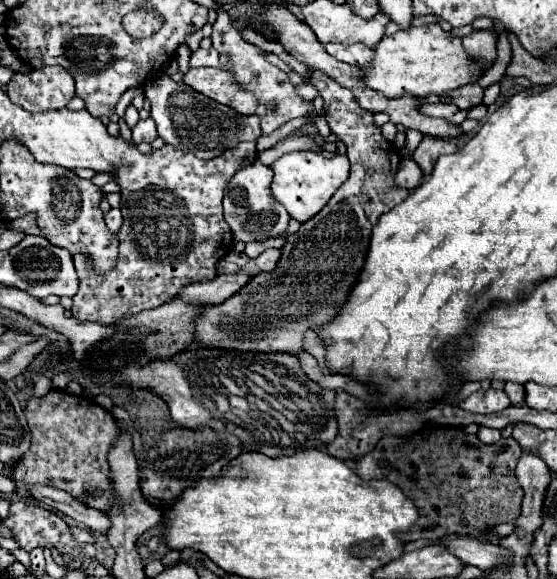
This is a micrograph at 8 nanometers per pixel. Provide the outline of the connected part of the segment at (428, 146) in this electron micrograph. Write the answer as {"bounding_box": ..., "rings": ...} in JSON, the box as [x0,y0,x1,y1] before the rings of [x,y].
{"bounding_box":[413,136,457,176],"rings":[[[425,136],[421,140],[421,144],[417,146],[417,150],[413,152],[413,160],[419,164],[419,168],[423,170],[425,176],[429,176],[433,172],[433,166],[437,162],[437,158],[441,154],[453,154],[457,152],[457,146],[449,140],[443,138],[433,138],[433,136]]]}

